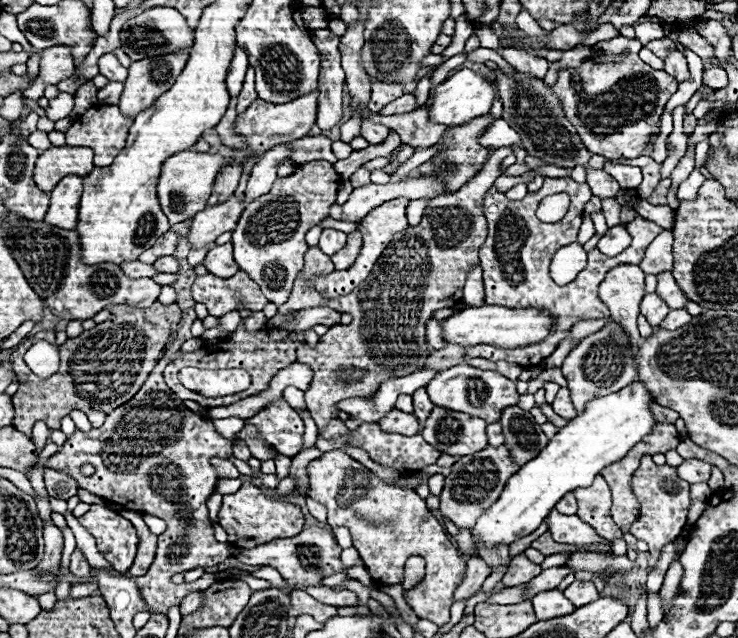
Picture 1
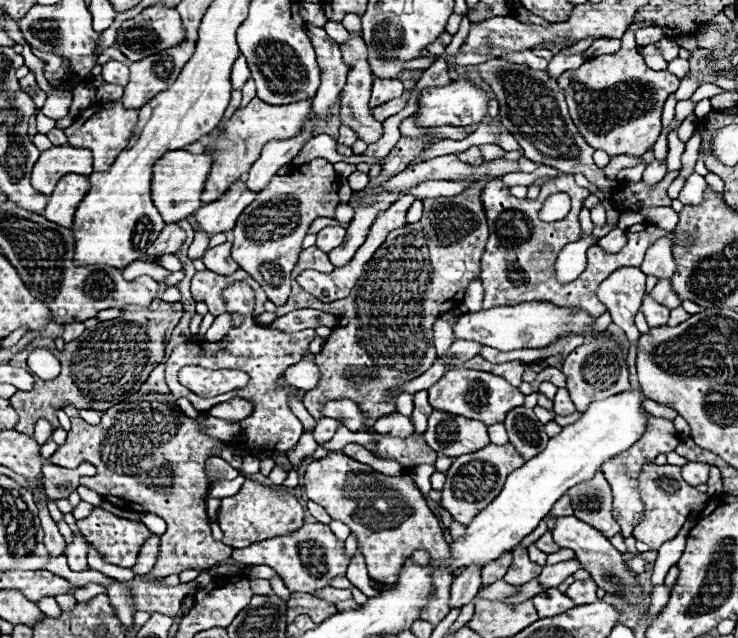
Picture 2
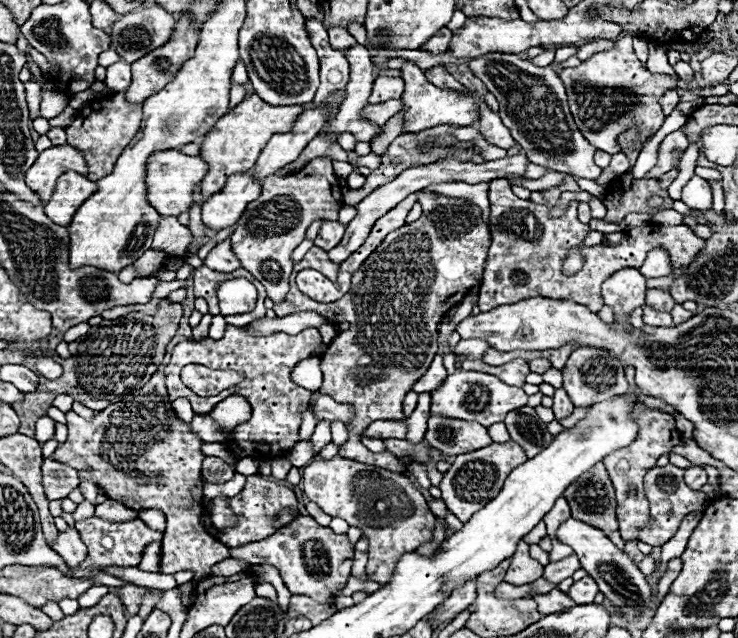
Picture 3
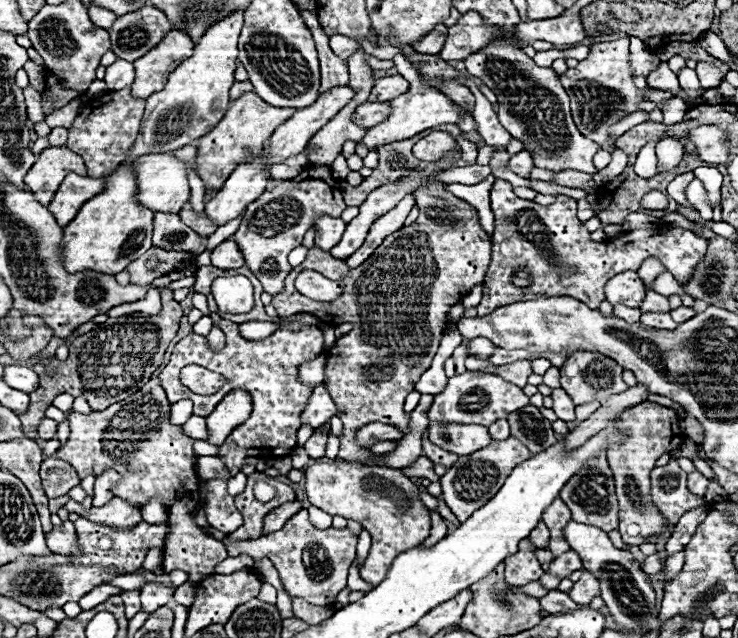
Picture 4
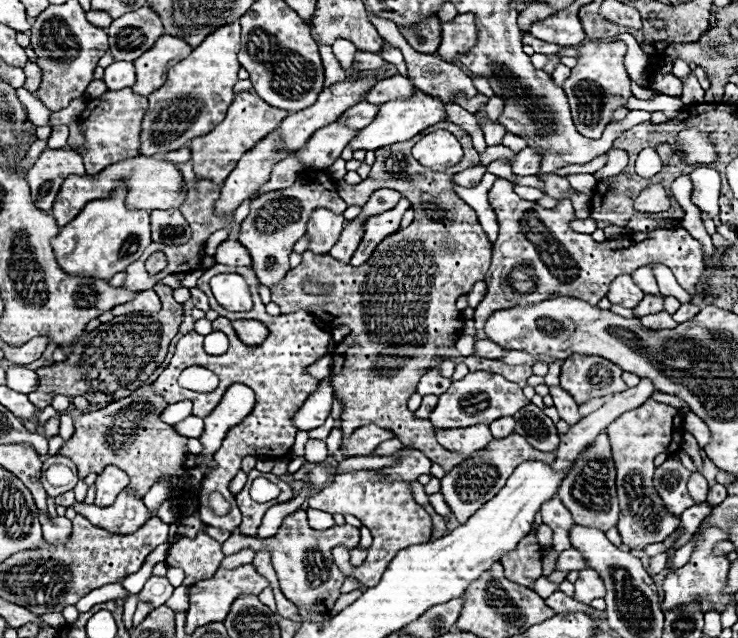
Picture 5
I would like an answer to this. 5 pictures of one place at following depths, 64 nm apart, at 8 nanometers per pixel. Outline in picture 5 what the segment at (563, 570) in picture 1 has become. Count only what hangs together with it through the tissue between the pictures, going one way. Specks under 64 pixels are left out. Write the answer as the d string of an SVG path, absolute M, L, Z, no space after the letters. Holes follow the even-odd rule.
M568 548L568 550L562 550L562 552L560 552L556 570L570 572L570 570L584 570L586 566L588 566L588 562L586 562L586 558L582 556L582 552L576 550L576 548Z

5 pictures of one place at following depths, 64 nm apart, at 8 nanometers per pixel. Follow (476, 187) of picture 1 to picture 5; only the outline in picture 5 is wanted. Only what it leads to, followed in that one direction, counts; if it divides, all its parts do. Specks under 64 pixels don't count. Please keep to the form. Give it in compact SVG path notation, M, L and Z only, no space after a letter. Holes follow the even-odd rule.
M449 121L430 126L406 142L378 148L370 176L356 186L350 186L344 180L336 180L336 190L348 206L364 206L370 194L378 188L398 190L404 198L410 200L414 222L390 238L384 238L368 262L358 268L336 262L328 254L322 256L304 252L302 262L270 288L272 302L280 306L282 314L304 308L328 324L351 327L350 334L334 348L332 354L334 394L344 406L340 415L344 422L343 439L348 438L356 428L376 424L394 432L394 436L400 438L404 446L426 452L426 456L434 464L440 464L446 472L450 472L462 460L484 454L486 449L474 452L473 456L466 456L452 454L438 446L434 438L436 430L432 424L428 420L416 418L406 408L408 398L416 392L418 380L436 366L438 358L461 361L470 372L484 370L502 374L522 388L532 376L532 368L526 364L510 366L500 360L486 360L478 354L460 356L454 346L458 340L456 336L460 336L460 330L464 328L464 316L456 310L456 298L470 292L478 280L484 280L492 258L492 244L478 224L476 212L472 208L460 208L460 196L454 191L452 176L477 165L480 165L480 157L471 136ZM437 129L454 134L464 150L462 161L449 171L446 168L445 178L444 172L426 170L410 154L414 142ZM386 176L390 176L390 180ZM304 280L318 280L330 290L328 294L306 294L302 288ZM334 318L342 318L347 322Z

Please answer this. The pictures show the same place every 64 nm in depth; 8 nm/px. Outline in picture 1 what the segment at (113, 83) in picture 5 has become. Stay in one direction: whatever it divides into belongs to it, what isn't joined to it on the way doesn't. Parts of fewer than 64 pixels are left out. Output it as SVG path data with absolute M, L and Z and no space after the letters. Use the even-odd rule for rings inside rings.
M104 54L98 64L100 64L100 74L104 74L110 82L124 82L128 76L128 68L124 68L114 54Z

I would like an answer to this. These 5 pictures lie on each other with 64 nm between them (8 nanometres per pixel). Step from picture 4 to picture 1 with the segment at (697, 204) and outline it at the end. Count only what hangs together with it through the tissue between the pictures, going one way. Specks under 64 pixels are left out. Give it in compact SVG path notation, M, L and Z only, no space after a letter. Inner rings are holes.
M692 172L682 184L680 184L680 188L678 188L678 200L694 200L698 194L698 188L702 186L702 182L704 182L704 176L700 174L700 172Z

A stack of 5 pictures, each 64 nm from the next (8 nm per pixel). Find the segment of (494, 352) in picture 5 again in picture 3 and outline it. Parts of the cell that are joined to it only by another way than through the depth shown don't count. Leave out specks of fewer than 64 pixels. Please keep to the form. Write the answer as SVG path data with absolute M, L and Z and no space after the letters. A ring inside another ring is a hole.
M470 338L470 340L460 340L460 344L454 348L454 354L462 356L462 358L474 358L480 360L486 350L490 348L490 344L482 338Z

